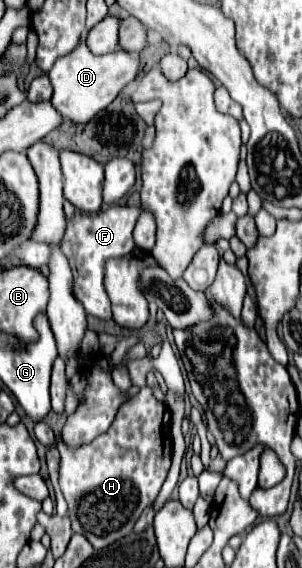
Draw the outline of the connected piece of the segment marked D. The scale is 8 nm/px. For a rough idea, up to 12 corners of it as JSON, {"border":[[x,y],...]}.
{"border":[[85,39],[59,57],[51,103],[87,123],[139,75],[123,49],[97,57]]}

